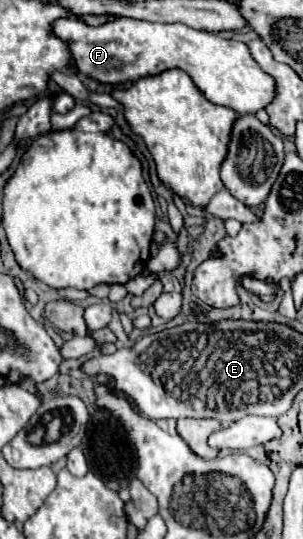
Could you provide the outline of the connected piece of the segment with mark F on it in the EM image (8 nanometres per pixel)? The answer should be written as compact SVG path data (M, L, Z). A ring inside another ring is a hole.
M114 17L94 27L82 19L56 19L52 23L52 33L58 35L70 47L70 55L74 55L74 73L98 83L130 85L142 77L160 75L162 71L168 71L168 69L182 69L192 77L194 85L202 91L202 95L208 101L230 107L242 115L256 113L258 109L264 109L274 99L274 79L258 67L258 63L250 57L250 51L244 43L228 41L214 33L198 31L182 23L152 23L152 21Z

